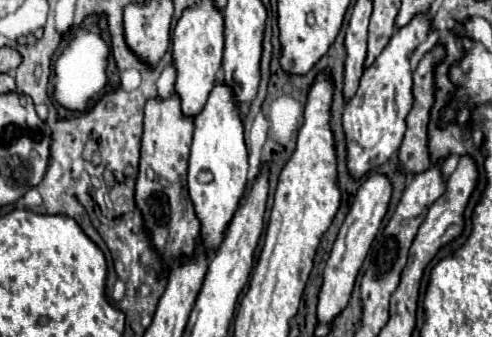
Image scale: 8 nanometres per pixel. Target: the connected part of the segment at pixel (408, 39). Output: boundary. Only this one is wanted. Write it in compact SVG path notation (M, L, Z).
M427 14L421 20L413 20L405 28L399 28L385 50L377 56L371 68L361 76L361 84L353 100L345 104L343 110L343 132L347 142L347 172L353 180L359 180L367 172L385 164L401 146L405 134L405 116L413 106L413 74L409 68L407 52L415 50L427 36L431 22Z

